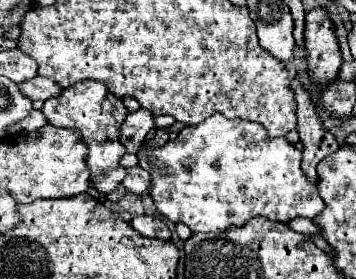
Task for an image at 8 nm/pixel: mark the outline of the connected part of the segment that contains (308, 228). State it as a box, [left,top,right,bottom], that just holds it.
[287,218,321,236]

